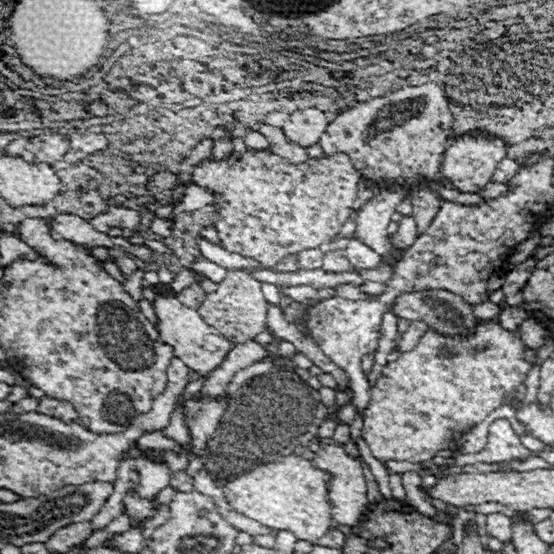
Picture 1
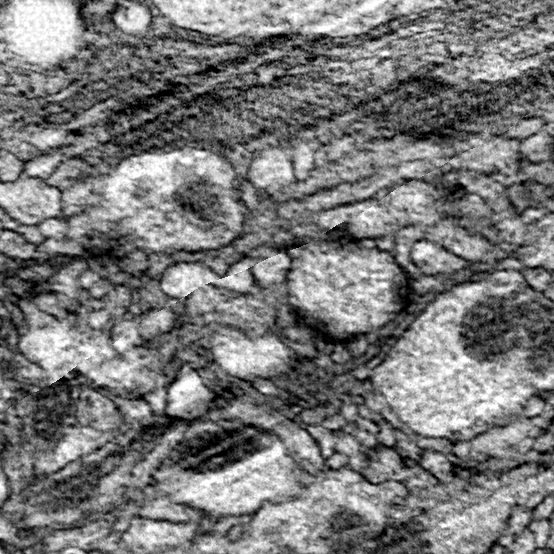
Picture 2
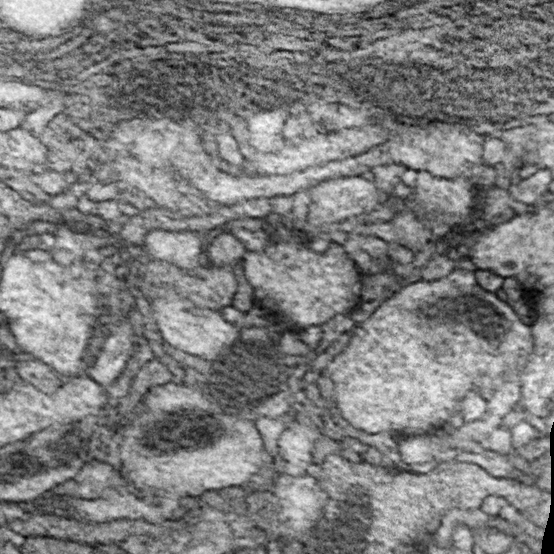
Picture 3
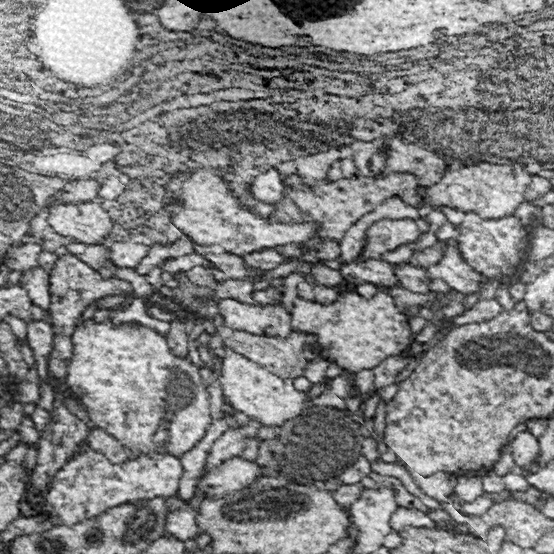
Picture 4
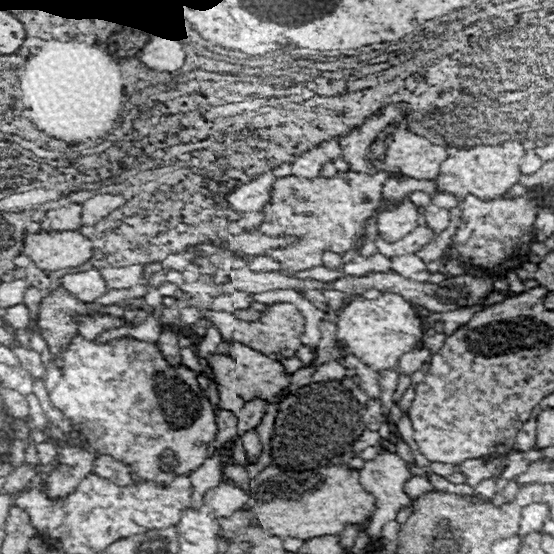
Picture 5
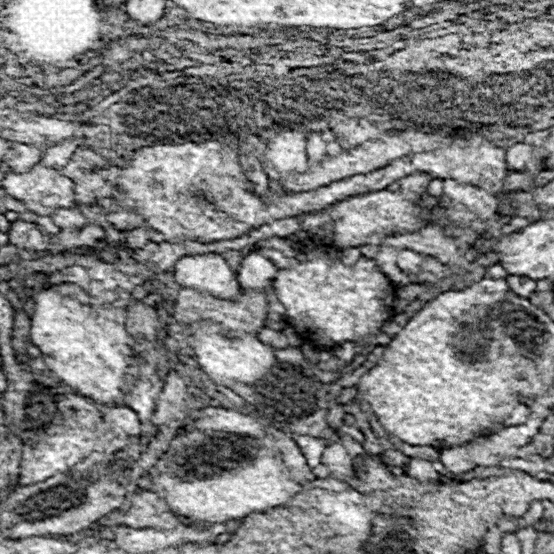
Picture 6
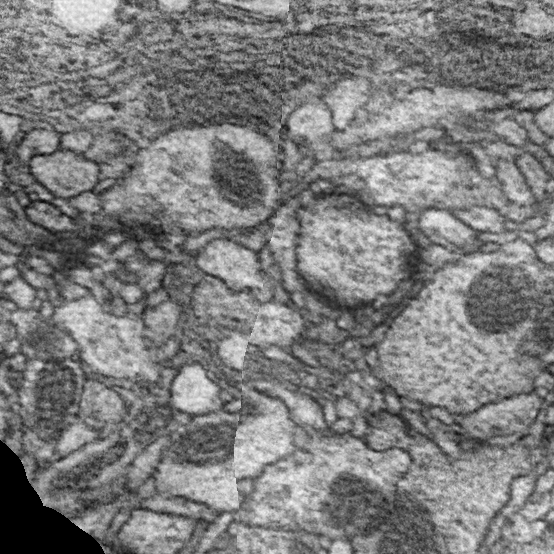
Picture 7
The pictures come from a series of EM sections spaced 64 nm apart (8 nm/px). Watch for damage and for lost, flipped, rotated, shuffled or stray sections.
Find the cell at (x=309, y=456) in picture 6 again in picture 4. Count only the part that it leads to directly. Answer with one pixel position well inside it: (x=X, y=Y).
(x=346, y=495)

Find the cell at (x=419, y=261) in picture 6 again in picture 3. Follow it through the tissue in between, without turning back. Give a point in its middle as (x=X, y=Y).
(x=371, y=243)

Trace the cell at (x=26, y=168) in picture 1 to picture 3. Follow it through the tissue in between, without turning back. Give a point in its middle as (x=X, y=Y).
(x=18, y=150)

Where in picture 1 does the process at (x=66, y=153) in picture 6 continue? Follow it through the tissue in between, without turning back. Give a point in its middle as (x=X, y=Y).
(x=82, y=145)

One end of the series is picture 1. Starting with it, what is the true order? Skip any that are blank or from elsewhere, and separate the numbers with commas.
1, 5, 4, 3, 6, 2, 7

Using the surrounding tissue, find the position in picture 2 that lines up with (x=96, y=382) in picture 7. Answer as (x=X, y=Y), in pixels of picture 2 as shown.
(x=92, y=391)

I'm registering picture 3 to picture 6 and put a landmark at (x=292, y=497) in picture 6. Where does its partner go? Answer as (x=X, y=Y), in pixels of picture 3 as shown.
(x=247, y=478)

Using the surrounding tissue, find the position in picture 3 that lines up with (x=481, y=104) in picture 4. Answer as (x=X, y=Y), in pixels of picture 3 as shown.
(x=434, y=62)

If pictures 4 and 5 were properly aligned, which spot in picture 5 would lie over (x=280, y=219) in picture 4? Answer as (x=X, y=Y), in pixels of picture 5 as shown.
(x=282, y=227)

